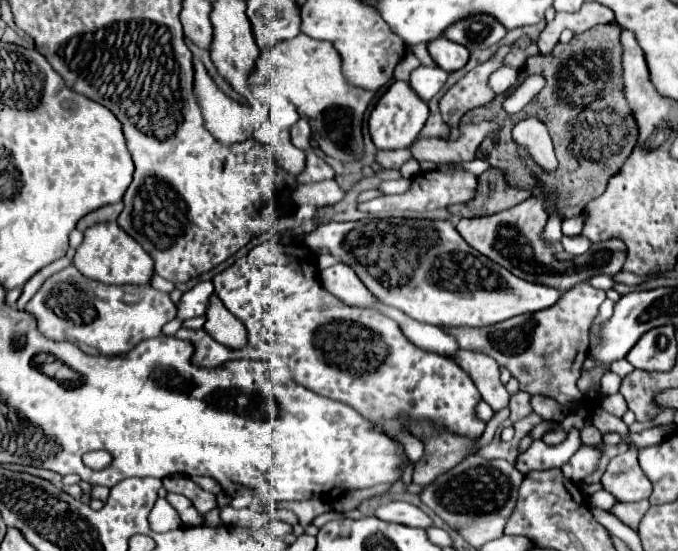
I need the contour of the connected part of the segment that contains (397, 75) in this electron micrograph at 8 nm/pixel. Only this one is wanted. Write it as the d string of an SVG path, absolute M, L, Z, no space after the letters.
M406 55L398 67L394 69L394 79L402 79L402 81L408 81L408 75L412 69L416 69L420 65L420 61L414 57L414 55Z

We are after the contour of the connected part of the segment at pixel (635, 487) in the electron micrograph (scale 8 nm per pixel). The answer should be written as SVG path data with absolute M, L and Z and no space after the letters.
M628 449L628 451L616 455L608 463L606 473L602 475L602 485L618 501L648 499L650 491L652 491L652 483L642 473L634 449Z

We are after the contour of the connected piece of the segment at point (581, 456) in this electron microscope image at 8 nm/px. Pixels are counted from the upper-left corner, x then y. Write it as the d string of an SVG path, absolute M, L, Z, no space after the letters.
M582 445L566 465L562 465L562 473L578 483L578 481L584 481L588 475L592 475L600 463L600 457L602 457L602 449L600 447L594 447L594 445Z

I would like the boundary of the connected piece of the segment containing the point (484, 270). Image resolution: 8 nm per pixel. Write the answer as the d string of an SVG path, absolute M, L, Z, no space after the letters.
M362 219L352 223L326 223L316 227L304 239L304 245L334 255L338 261L350 265L360 281L384 303L404 311L408 317L438 325L438 327L486 327L522 313L534 313L554 305L562 291L542 287L538 283L522 281L502 265L480 255L472 249L450 221L428 221L428 219Z

